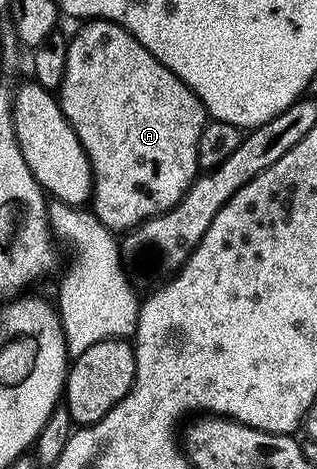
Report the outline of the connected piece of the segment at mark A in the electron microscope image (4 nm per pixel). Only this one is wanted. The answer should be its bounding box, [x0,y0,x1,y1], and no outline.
[59,18,207,232]

